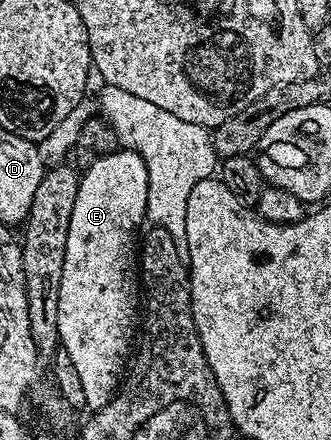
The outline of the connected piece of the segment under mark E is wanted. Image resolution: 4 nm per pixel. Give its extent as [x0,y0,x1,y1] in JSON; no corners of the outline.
[57,150,149,410]

